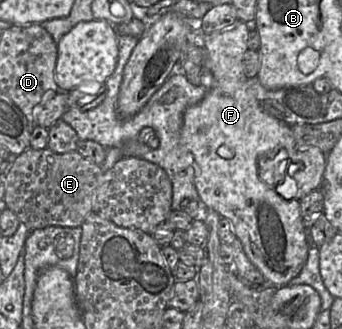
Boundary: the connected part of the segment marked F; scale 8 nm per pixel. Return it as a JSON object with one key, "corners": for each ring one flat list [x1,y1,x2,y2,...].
{"corners":[[237,21,223,31,205,35,206,68,213,76,213,85,199,103,185,110,181,141,194,156,194,183,205,207,230,221,232,230,242,243,248,259,269,285,281,287,288,285,289,281,300,273,306,262,309,250,306,228,300,213,299,200,284,199,274,187,266,184,259,176,258,159,282,148,294,150,298,147,291,127,268,114,249,91,242,60,248,50,250,26,251,24]]}

